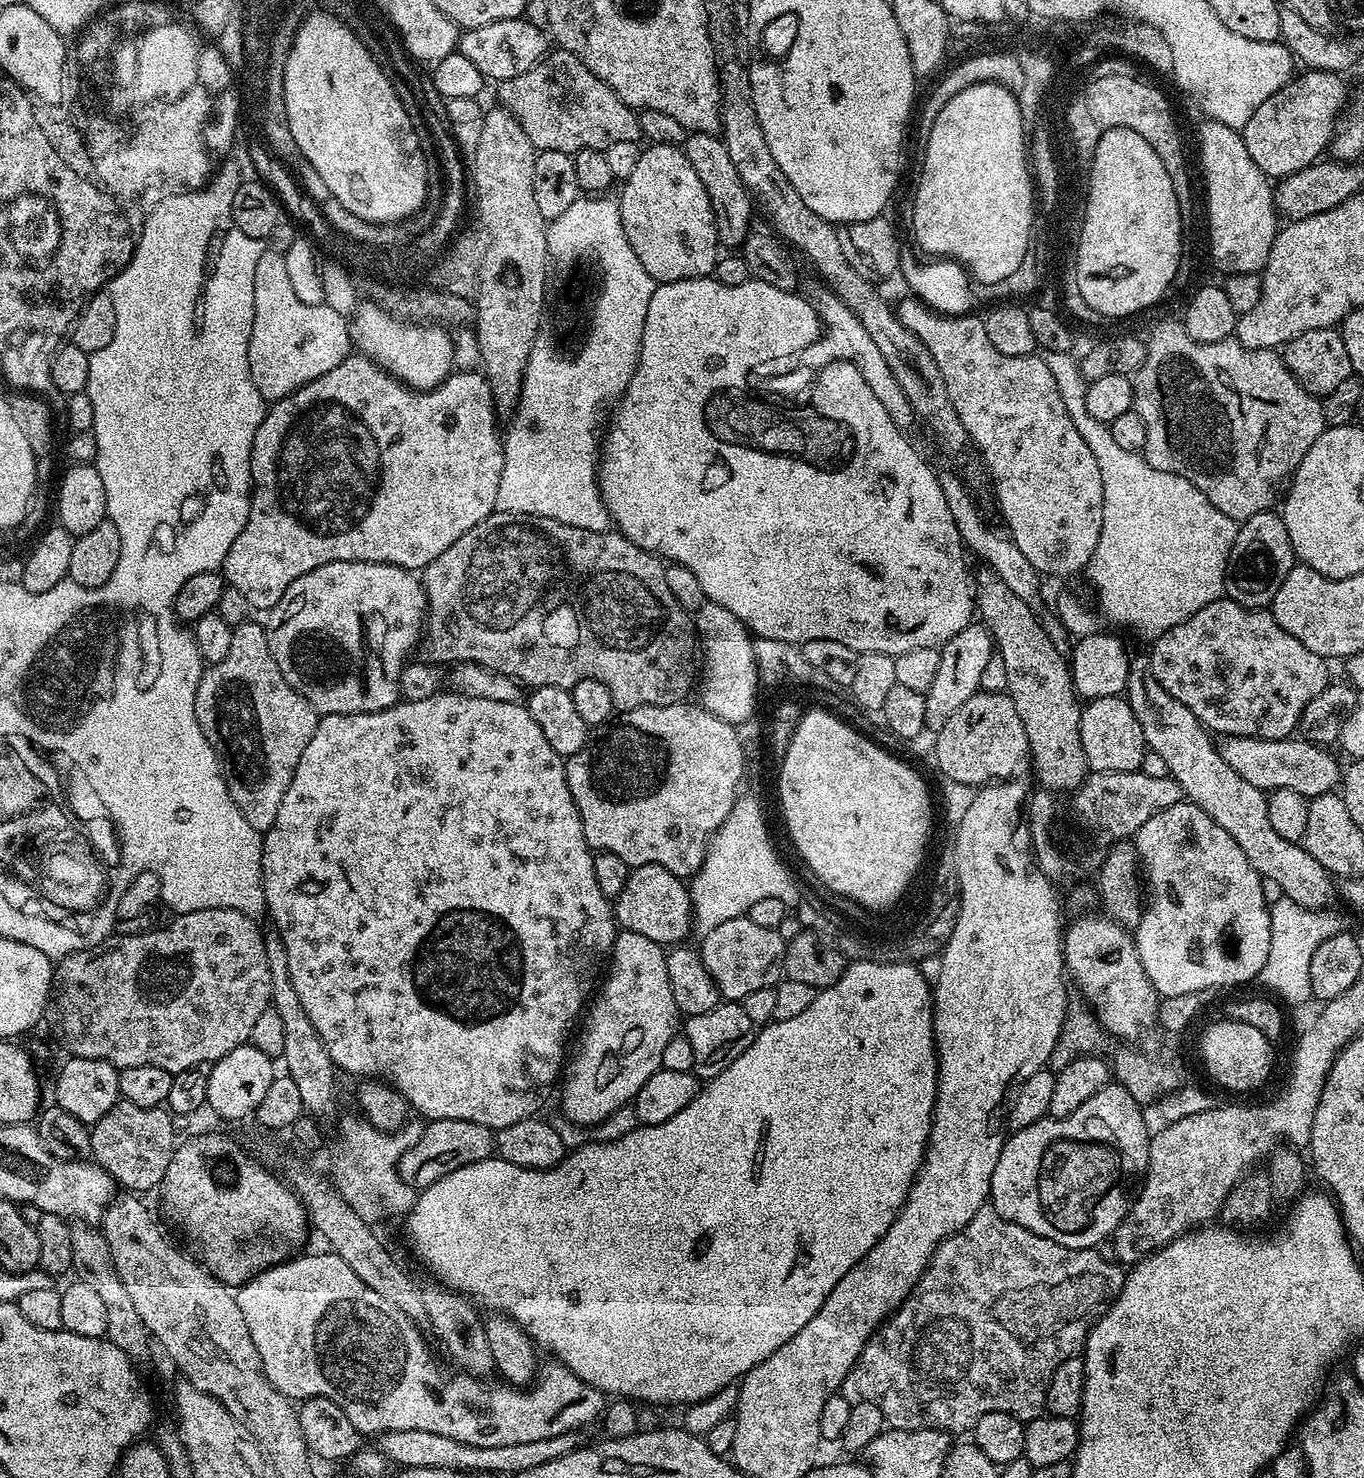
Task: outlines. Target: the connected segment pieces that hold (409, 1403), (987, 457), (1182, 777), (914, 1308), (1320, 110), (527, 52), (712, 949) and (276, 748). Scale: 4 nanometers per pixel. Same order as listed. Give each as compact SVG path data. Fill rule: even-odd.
M323 1251L316 1252L313 1256L293 1255L283 1264L274 1264L271 1268L265 1268L253 1280L247 1280L245 1284L235 1289L238 1310L242 1310L242 1318L246 1318L246 1326L250 1326L250 1338L254 1338L254 1346L258 1346L258 1358L262 1358L266 1378L289 1400L303 1402L319 1396L329 1399L346 1412L347 1417L361 1434L367 1434L367 1432L379 1434L390 1430L427 1430L430 1434L442 1434L442 1438L454 1438L454 1442L462 1442L466 1446L515 1446L518 1442L538 1442L541 1438L554 1438L567 1432L579 1433L580 1428L594 1423L595 1420L597 1423L603 1417L606 1407L605 1393L582 1382L582 1378L575 1376L569 1368L565 1368L555 1358L549 1359L549 1364L539 1365L536 1379L527 1388L514 1388L507 1382L495 1384L495 1379L481 1378L463 1370L457 1371L457 1376L448 1376L447 1370L440 1368L439 1362L432 1357L432 1352L428 1349L423 1334L420 1333L423 1332L421 1325L410 1319L402 1310L398 1310L394 1302L388 1302L386 1298L382 1298L382 1294L376 1294L374 1290L370 1290L370 1286L366 1286L366 1282L362 1282L362 1278L358 1278L358 1274L354 1274L354 1270L350 1270L350 1266L346 1266L346 1262L342 1262L342 1258L338 1258L335 1252Z
M909 298L898 304L898 315L902 326L910 330L930 350L930 354L938 362L938 370L942 370L942 378L946 382L946 394L950 394L950 402L954 410L960 415L962 426L966 434L972 439L975 451L980 451L986 467L992 471L992 482L996 486L996 500L1000 503L1000 512L1008 523L1007 535L1017 544L1018 549L1026 556L1034 570L1048 576L1076 576L1088 567L1090 558L1094 554L1094 546L1098 546L1098 534L1102 534L1102 474L1098 470L1098 462L1094 462L1094 454L1090 454L1090 446L1082 442L1082 434L1074 430L1074 422L1070 422L1070 414L1066 414L1066 406L1062 402L1062 394L1058 394L1058 386L1054 383L1054 374L1050 374L1050 366L1036 354L1031 356L1007 356L998 354L990 338L986 338L986 326L983 319L976 314L941 315L933 311L921 299Z
M1133 667L1129 671L1126 699L1140 719L1145 745L1166 761L1168 774L1176 779L1178 786L1182 786L1187 803L1198 805L1207 816L1214 818L1214 822L1218 822L1218 826L1222 826L1222 830L1242 846L1246 862L1250 862L1261 879L1273 879L1281 886L1285 897L1304 908L1320 910L1327 907L1334 894L1331 874L1318 862L1318 858L1314 858L1314 854L1304 849L1303 843L1282 838L1274 831L1270 814L1266 814L1266 793L1258 786L1250 786L1238 770L1226 766L1226 758L1222 758L1219 747L1200 719L1166 694L1151 671L1145 669L1143 672Z
M991 1206L980 1208L978 1214L974 1214L974 1218L966 1222L966 1226L962 1226L962 1230L958 1230L938 1245L928 1269L924 1271L912 1293L866 1342L858 1362L854 1362L850 1374L846 1374L839 1395L847 1398L852 1405L858 1402L874 1402L874 1406L882 1410L882 1418L889 1429L906 1432L912 1432L916 1428L941 1428L949 1434L964 1431L967 1433L975 1428L982 1414L991 1412L1005 1412L1025 1422L1037 1420L1045 1411L1046 1390L1054 1370L1059 1364L1066 1362L1066 1358L1083 1353L1088 1331L1104 1317L1105 1310L1116 1301L1124 1285L1125 1269L1111 1259L1103 1260L1098 1253L1096 1248L1067 1248L1002 1218L1002 1214L998 1214L998 1210Z
M1308 70L1299 76L1262 102L1240 132L1254 162L1274 180L1308 168L1327 151L1348 96L1339 73Z
M528 18L490 22L481 28L461 31L458 50L477 70L482 70L485 81L499 82L526 74L535 64L541 63L550 51L550 36L543 27L531 24ZM541 28L541 29L540 29ZM549 44L549 45L548 45Z
M747 914L730 918L730 922L722 922L722 926L714 926L714 930L703 933L701 940L704 941L698 944L700 957L725 1001L742 1002L746 994L771 988L784 976L785 940L777 929L750 922Z
M249 618L235 625L230 638L230 654L226 654L222 662L205 667L198 682L194 710L202 734L206 734L222 761L224 781L230 798L234 798L234 806L242 810L246 822L250 822L256 832L263 834L274 826L274 818L278 818L278 806L282 806L282 797L290 790L290 778L294 778L298 758L302 758L302 750L306 750L310 738L314 738L318 713L302 694L298 694L282 670L278 670L278 662L274 662L268 649L265 625L255 624L254 620Z

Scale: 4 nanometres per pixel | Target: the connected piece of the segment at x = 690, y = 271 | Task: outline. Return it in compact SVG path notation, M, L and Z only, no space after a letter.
M648 144L641 151L630 178L622 182L621 188L624 189L618 193L618 199L622 230L626 230L626 238L630 238L630 247L634 249L638 262L642 262L646 274L650 274L657 285L708 278L715 273L718 241L714 210L706 194L706 186L702 186L702 178L694 174L694 166L690 166L690 158L686 158L683 147L674 144Z

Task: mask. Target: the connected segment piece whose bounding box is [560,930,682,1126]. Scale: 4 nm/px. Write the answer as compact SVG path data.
M617 931L610 959L606 964L606 975L583 1017L584 1029L580 1032L580 1041L573 1052L571 1049L562 1069L564 1089L560 1092L560 1104L564 1107L563 1119L577 1126L600 1126L611 1120L619 1108L629 1107L635 1101L638 1090L646 1086L646 1078L650 1078L650 1074L661 1068L662 1053L666 1051L670 1038L678 1034L681 1016L670 990L670 974L666 974L665 949L650 942L650 938L645 938L642 934Z

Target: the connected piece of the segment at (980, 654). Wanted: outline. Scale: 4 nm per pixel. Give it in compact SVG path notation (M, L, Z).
M973 622L954 638L942 645L940 648L940 661L938 662L938 674L934 674L934 682L930 682L930 690L924 693L926 704L926 725L929 729L938 730L970 698L975 692L981 691L982 670L986 668L986 662L994 655L994 641L988 632L987 626L982 622Z

